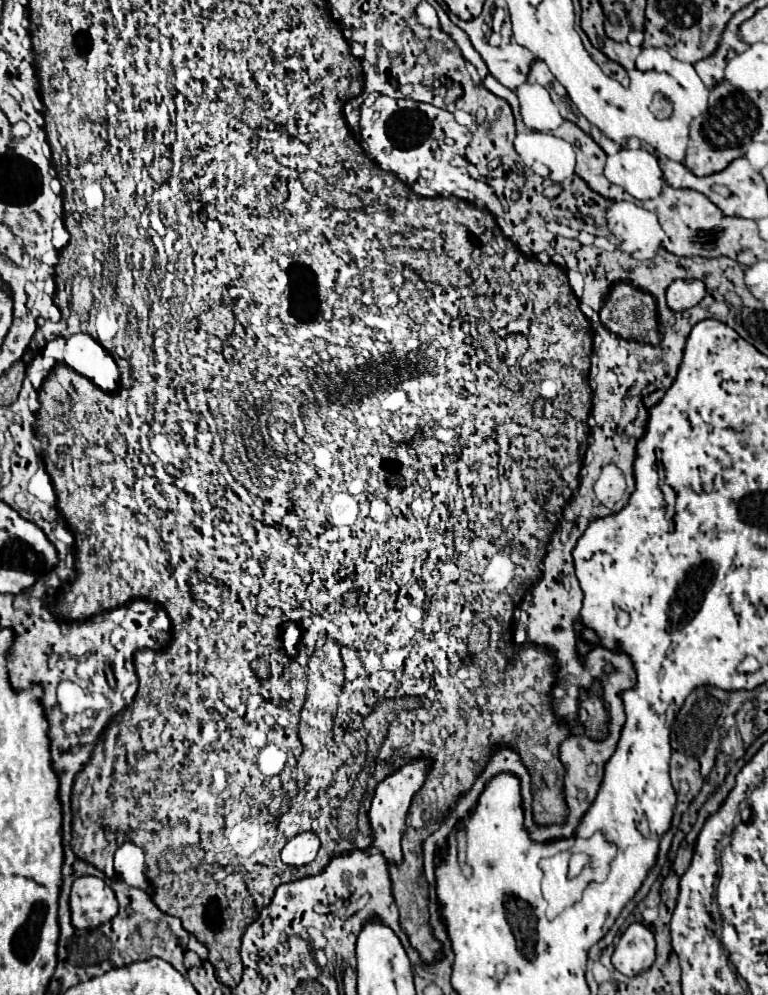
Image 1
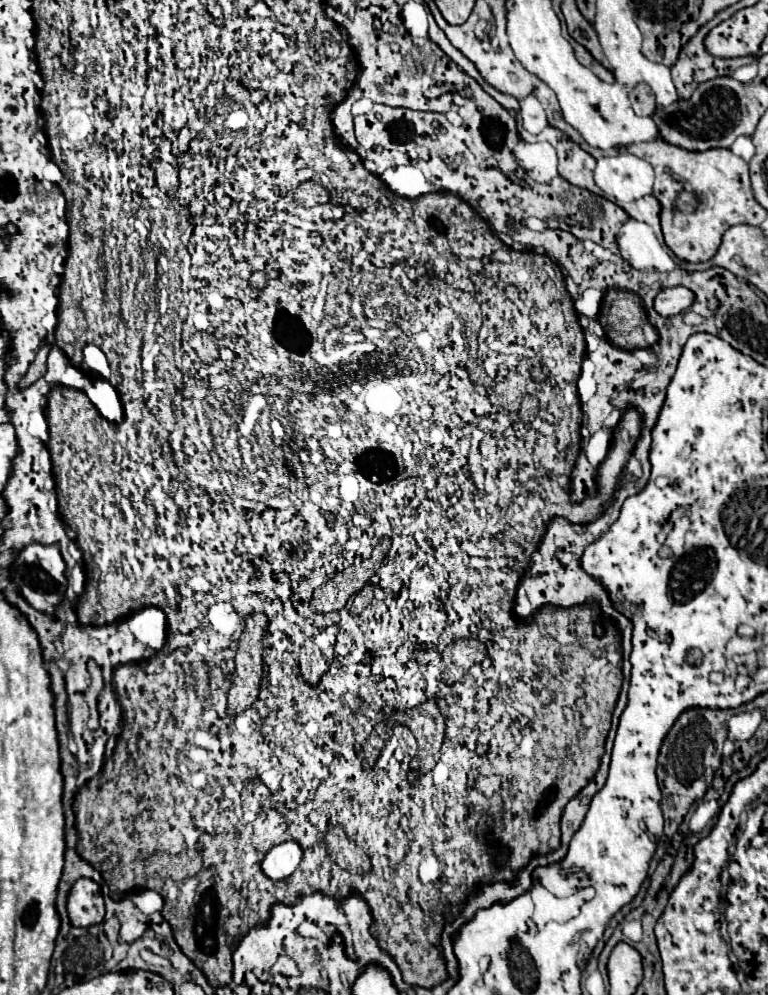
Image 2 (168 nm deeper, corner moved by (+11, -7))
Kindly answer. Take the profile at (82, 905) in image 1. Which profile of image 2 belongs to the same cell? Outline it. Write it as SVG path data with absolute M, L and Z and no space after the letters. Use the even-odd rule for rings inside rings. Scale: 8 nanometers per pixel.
M79 878L69 892L67 910L73 926L85 928L85 926L101 924L105 916L105 906L99 884L89 878Z

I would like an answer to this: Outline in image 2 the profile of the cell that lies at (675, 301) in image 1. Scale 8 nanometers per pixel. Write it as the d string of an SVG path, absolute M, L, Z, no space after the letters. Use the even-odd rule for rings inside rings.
M675 286L675 288L663 288L655 298L655 310L661 316L675 316L691 308L695 300L695 294L689 288Z

